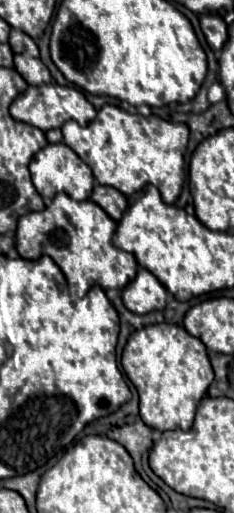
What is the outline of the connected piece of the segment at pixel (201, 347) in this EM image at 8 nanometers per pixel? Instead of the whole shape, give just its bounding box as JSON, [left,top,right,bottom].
[121,324,215,432]

